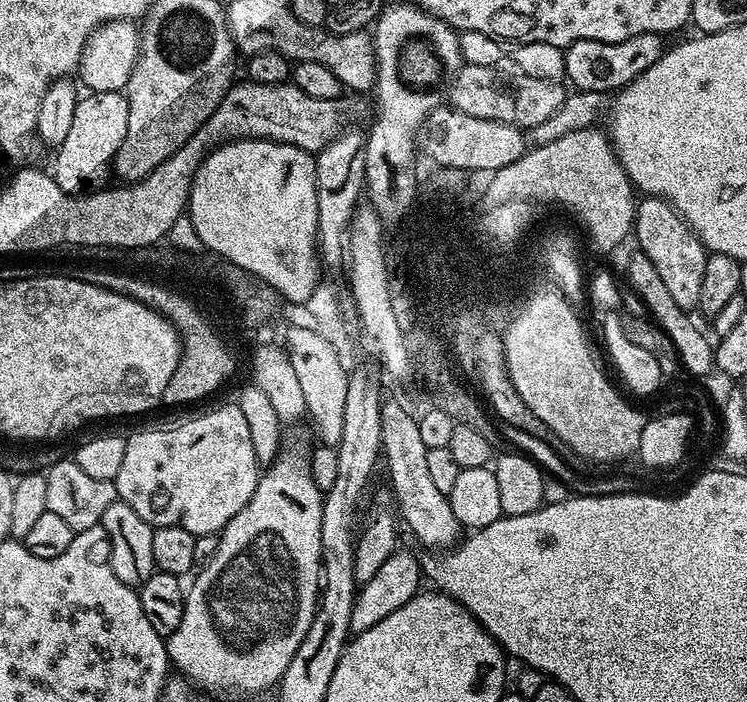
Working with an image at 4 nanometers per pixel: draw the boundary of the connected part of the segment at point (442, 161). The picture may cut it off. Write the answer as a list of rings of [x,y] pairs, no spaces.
[[[441,106],[424,119],[418,133],[418,144],[423,155],[425,152],[440,168],[457,168],[466,174],[491,174],[524,156],[524,136],[525,133],[513,124],[490,122],[490,118],[474,118],[471,114],[462,114],[462,110],[457,108]]]

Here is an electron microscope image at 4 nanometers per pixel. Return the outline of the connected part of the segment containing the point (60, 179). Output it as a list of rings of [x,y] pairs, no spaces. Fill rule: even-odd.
[[[88,92],[81,95],[74,110],[74,123],[66,133],[66,142],[55,149],[56,165],[50,168],[62,190],[73,194],[95,189],[103,185],[108,172],[113,171],[116,151],[126,138],[126,126],[130,122],[130,106],[124,92]]]

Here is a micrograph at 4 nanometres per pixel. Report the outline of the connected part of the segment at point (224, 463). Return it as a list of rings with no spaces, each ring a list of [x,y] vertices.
[[[232,402],[221,408],[212,408],[193,420],[184,420],[173,428],[148,428],[145,432],[129,435],[126,454],[122,457],[122,466],[115,479],[117,497],[126,505],[128,512],[138,514],[138,518],[152,528],[177,524],[197,537],[223,532],[230,518],[234,518],[234,514],[250,502],[262,475],[261,465],[256,465],[258,457],[254,442],[250,442],[247,424],[248,413],[240,408],[239,403]]]

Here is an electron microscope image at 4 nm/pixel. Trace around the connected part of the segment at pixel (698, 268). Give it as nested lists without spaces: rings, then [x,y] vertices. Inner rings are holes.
[[[644,196],[636,206],[634,240],[635,236],[640,243],[637,244],[639,251],[644,252],[646,258],[650,258],[650,262],[654,262],[674,302],[678,302],[678,306],[682,306],[686,313],[699,309],[702,298],[702,274],[706,274],[706,262],[710,253],[683,216],[667,200],[659,196]]]

